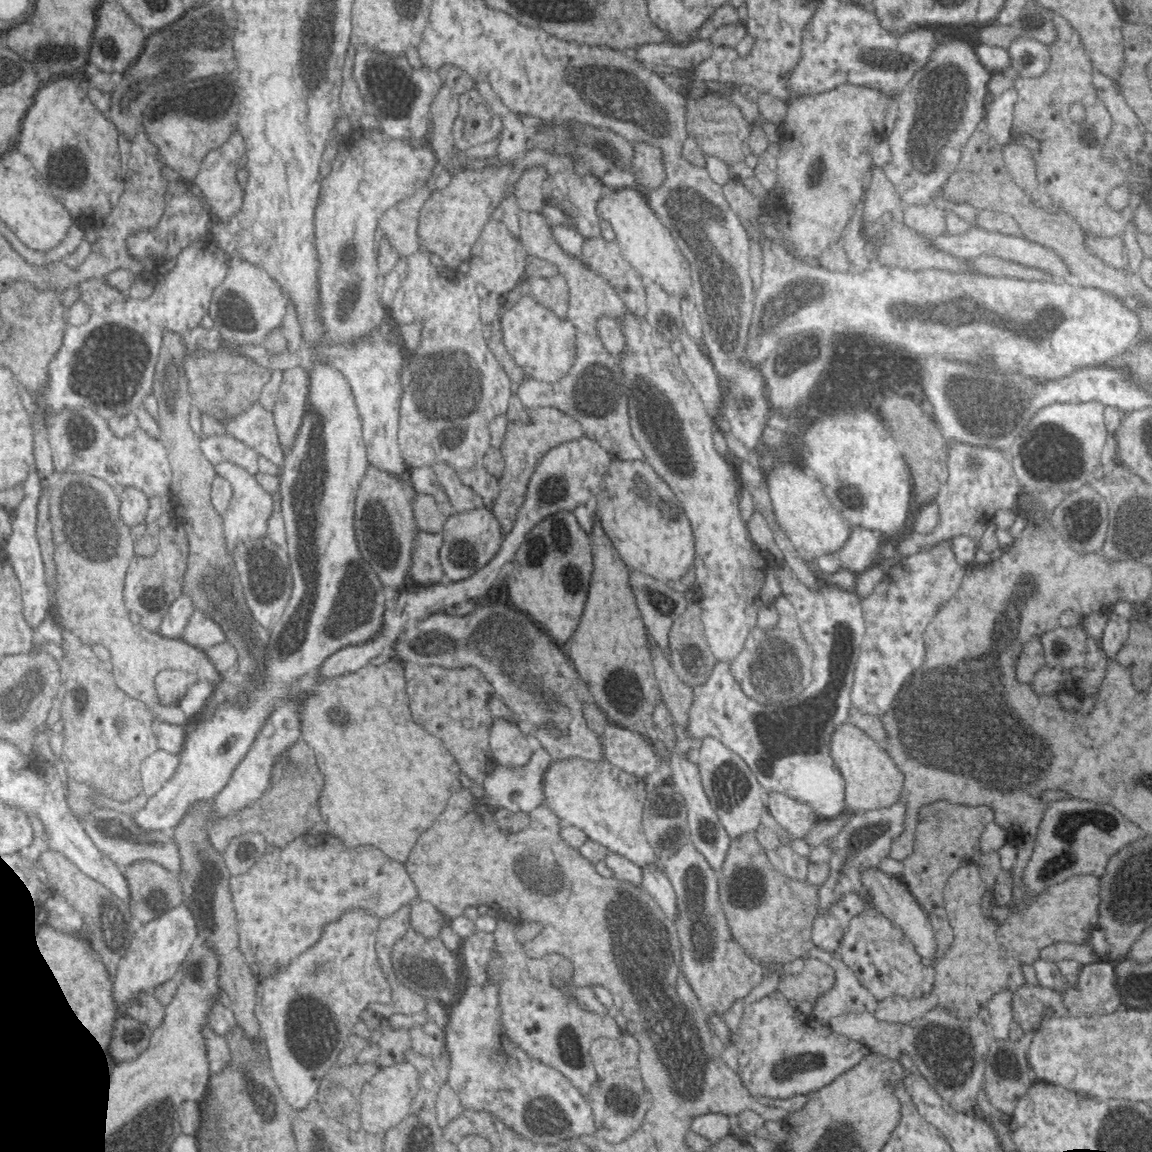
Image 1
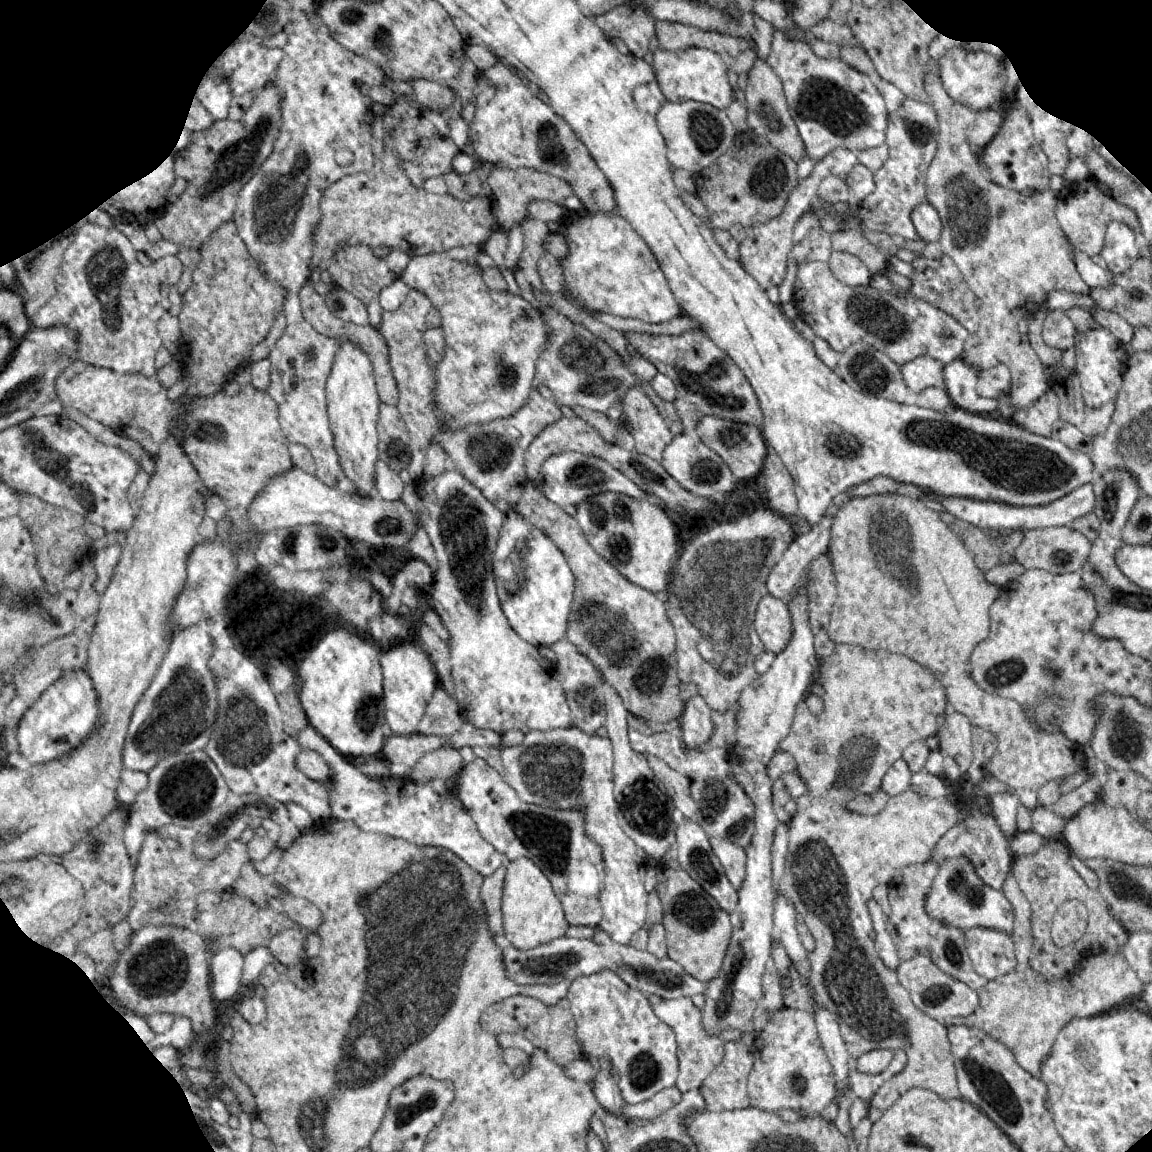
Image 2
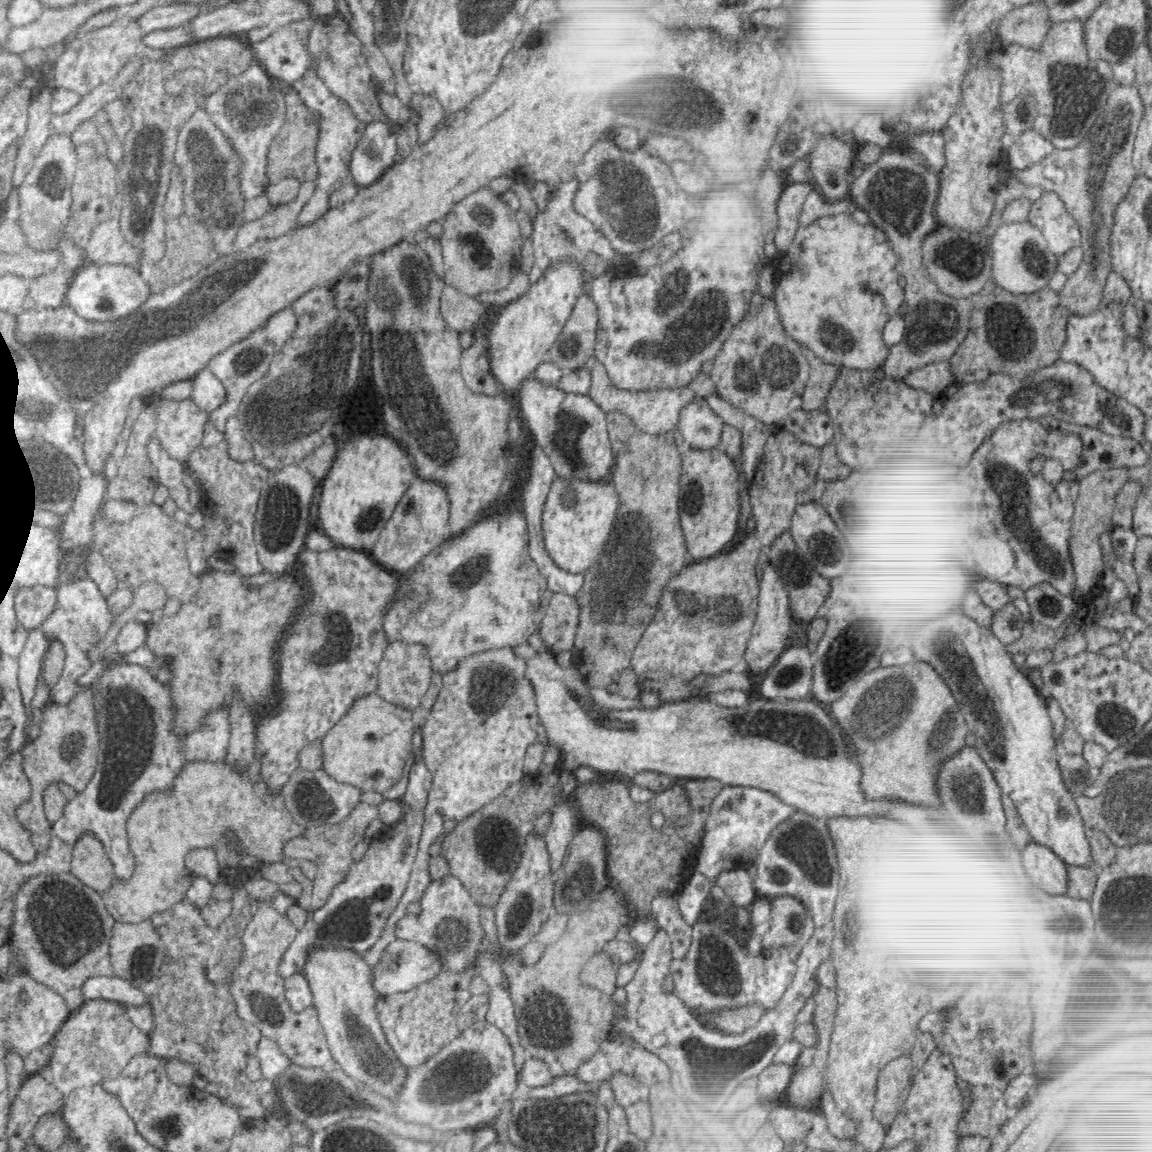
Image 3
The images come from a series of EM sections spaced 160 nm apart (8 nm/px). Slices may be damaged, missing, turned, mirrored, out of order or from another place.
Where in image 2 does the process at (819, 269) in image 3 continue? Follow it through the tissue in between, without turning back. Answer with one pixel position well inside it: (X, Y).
(610, 269)

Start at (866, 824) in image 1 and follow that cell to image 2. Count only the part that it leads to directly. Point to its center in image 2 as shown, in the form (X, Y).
(561, 960)

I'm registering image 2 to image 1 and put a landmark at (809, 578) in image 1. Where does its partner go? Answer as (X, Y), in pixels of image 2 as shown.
(450, 714)

